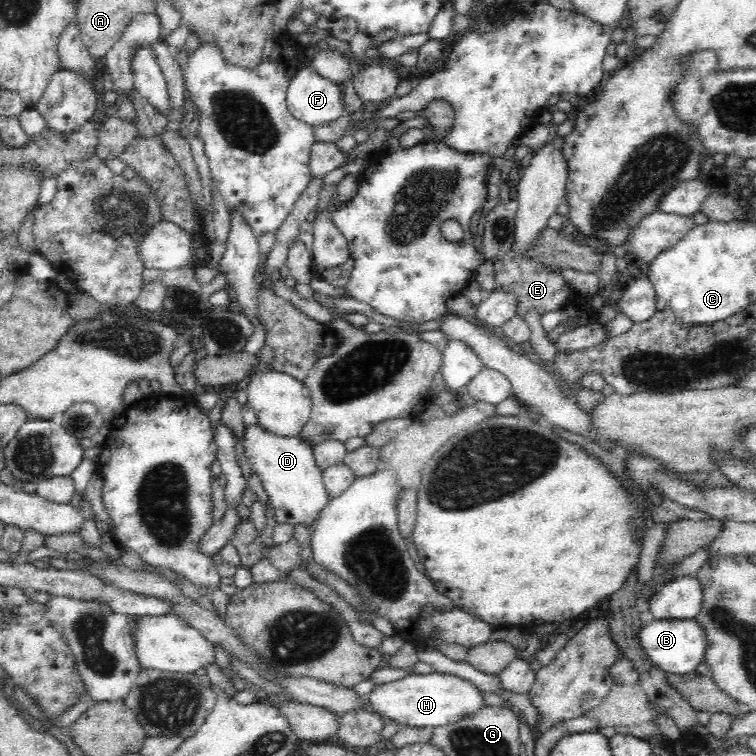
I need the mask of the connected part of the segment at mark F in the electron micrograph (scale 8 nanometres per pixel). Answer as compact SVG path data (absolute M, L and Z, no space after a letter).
M302 68L286 86L286 104L294 118L322 126L343 115L338 84L320 76L316 69Z

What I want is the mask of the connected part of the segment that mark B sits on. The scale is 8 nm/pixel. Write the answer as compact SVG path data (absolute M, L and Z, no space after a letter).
M647 619L638 630L636 639L646 654L647 660L666 673L685 675L694 671L705 658L706 634L694 619L656 620Z

